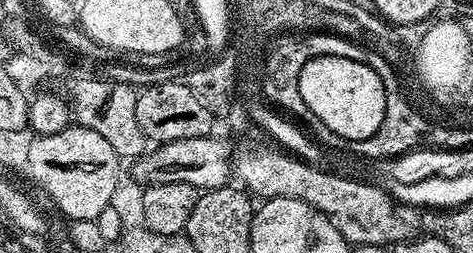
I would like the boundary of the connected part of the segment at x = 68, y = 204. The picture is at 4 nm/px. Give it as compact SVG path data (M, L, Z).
M82 125L59 131L55 135L34 136L28 152L27 173L41 184L41 189L57 204L57 209L70 222L96 221L99 211L114 204L117 180L121 177L122 158L95 131Z

